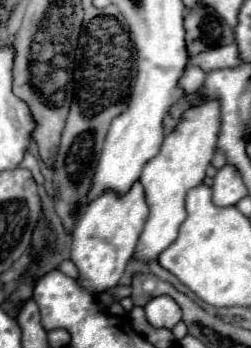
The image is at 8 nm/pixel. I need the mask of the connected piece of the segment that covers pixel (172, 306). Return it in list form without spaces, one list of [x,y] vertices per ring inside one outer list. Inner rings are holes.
[[[166,295],[150,299],[146,303],[144,311],[146,311],[146,321],[154,329],[172,329],[182,319],[182,311],[180,311],[178,303],[174,303],[174,299],[170,299]]]

